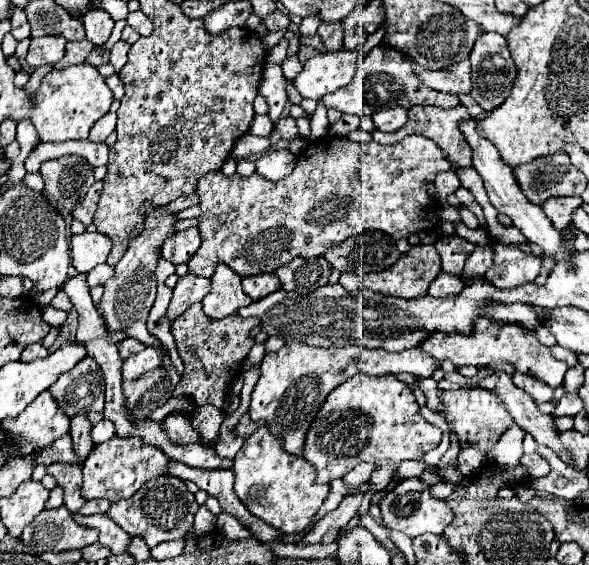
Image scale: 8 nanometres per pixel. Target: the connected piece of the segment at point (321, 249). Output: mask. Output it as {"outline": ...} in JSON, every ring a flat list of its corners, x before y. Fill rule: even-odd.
{"outline":[[413,134,393,146,383,146,377,142,361,144,349,138,327,136,319,142,311,142,305,148,305,156,297,158,295,170,279,182,265,180,257,172,247,178,239,174,225,176,223,172,205,174,197,186,197,194,201,200,199,206,203,210,197,228,201,232,203,244,189,260,189,272,211,278,217,264,227,264,231,270,245,278,249,274,275,272,295,256,323,256,329,246,341,244,343,240,361,234,363,230,381,230,391,238,401,240,421,230,433,228,439,224,439,214,437,202,431,200,427,186,435,182,435,176,439,172,447,170,451,170,451,164,443,158,439,146,435,146,435,142,431,142,429,138],[211,234,223,234,223,242,231,242,231,238,235,238,235,242,243,238,247,246,255,246,255,242,259,242,259,246,267,246,267,250,283,250,283,254,211,254]]}

